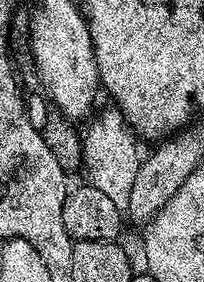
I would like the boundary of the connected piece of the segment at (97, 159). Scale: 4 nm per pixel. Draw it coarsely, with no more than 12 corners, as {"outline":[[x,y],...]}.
{"outline":[[119,107],[85,129],[89,186],[127,210],[142,157]]}

